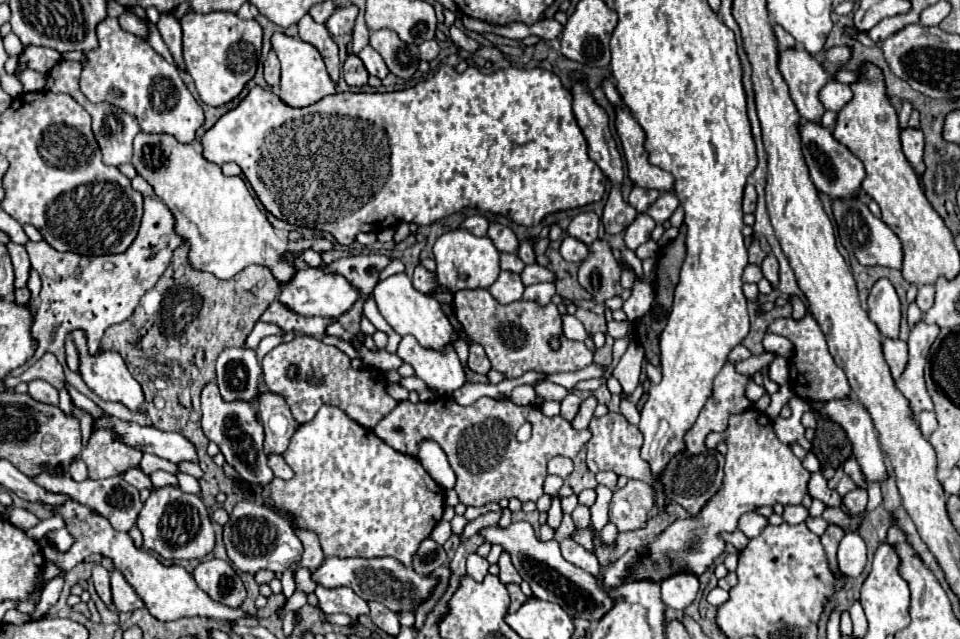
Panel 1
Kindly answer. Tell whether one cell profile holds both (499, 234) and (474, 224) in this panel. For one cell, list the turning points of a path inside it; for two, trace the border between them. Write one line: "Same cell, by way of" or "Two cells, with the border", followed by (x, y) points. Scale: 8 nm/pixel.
Two cells, with the border (487, 236), (487, 231), (491, 221)

